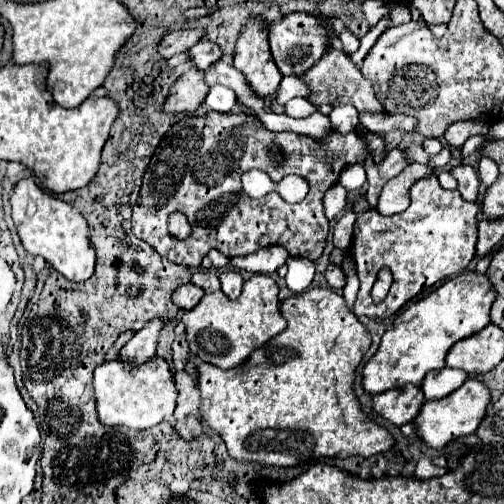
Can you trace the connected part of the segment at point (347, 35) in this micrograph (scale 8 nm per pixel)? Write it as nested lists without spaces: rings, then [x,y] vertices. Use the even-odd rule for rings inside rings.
[[[343,26],[339,38],[342,42],[343,51],[346,54],[351,55],[358,50],[360,41],[351,33],[351,31],[346,26]]]

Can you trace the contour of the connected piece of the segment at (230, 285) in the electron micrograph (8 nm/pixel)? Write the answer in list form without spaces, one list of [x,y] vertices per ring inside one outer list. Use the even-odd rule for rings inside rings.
[[[222,272],[220,276],[220,290],[228,296],[228,298],[238,298],[240,292],[242,292],[242,284],[244,284],[244,278],[238,274],[238,272]]]

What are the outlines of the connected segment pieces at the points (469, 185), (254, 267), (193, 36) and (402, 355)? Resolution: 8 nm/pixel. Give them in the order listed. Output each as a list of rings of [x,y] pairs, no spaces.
[[[460,164],[460,166],[452,168],[452,176],[458,180],[458,190],[460,190],[462,198],[468,202],[474,202],[474,198],[478,196],[478,186],[480,186],[476,170],[472,166]]]
[[[268,246],[254,254],[232,258],[232,266],[254,274],[272,274],[276,272],[276,268],[280,268],[286,262],[286,258],[288,252],[282,246]]]
[[[178,28],[178,30],[172,30],[170,34],[164,36],[162,46],[160,46],[160,54],[164,58],[172,58],[180,52],[186,52],[188,48],[198,44],[204,38],[204,34],[206,34],[204,28]]]
[[[462,272],[446,280],[432,294],[412,302],[384,332],[378,352],[364,366],[364,390],[380,394],[404,384],[420,386],[430,370],[446,366],[444,358],[458,340],[468,338],[490,324],[488,312],[494,298],[496,290],[486,274]]]

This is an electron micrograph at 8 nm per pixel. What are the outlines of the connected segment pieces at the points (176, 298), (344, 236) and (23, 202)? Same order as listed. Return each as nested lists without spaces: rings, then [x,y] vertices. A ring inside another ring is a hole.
[[[186,284],[186,286],[180,286],[174,292],[172,302],[178,304],[180,308],[184,308],[184,310],[190,310],[190,308],[194,308],[202,300],[202,296],[204,296],[204,290],[202,288],[198,288],[194,284]]]
[[[351,211],[346,212],[336,223],[333,232],[333,244],[341,250],[347,249],[353,237],[353,226],[356,215]]]
[[[24,178],[12,190],[12,220],[24,248],[32,256],[42,256],[52,268],[72,282],[84,282],[94,274],[96,252],[90,244],[90,232],[84,216],[70,204],[46,194],[34,178]]]

